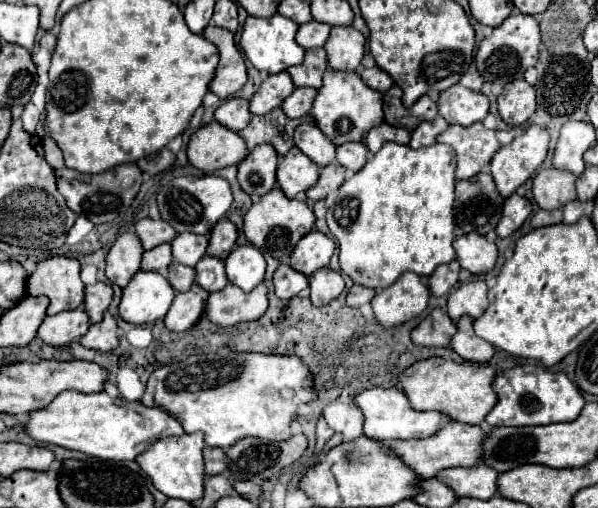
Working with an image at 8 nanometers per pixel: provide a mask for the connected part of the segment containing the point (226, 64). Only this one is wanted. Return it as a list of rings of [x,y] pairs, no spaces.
[[[209,25],[209,27],[205,27],[203,37],[217,45],[219,57],[221,57],[219,65],[215,69],[215,77],[209,83],[209,89],[219,99],[227,99],[231,93],[239,91],[245,85],[245,81],[247,81],[245,61],[243,61],[241,53],[235,47],[231,31],[225,31],[221,27]]]

